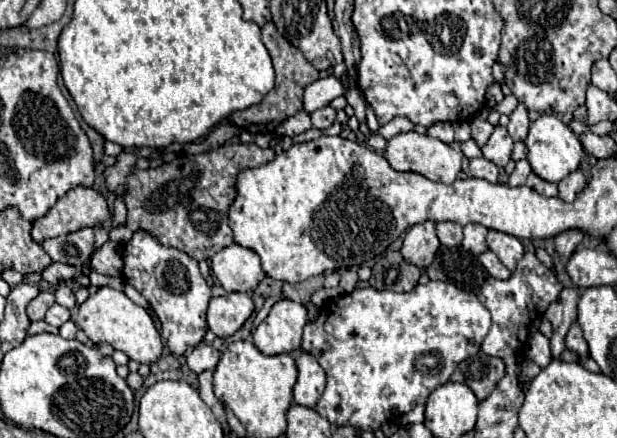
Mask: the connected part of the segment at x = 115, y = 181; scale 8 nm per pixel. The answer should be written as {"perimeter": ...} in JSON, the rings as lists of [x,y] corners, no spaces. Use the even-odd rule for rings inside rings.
{"perimeter":[[[237,142],[237,144],[223,144],[211,152],[197,154],[197,156],[179,156],[173,162],[167,162],[159,168],[137,170],[135,168],[135,154],[123,152],[123,154],[119,154],[119,162],[105,170],[105,176],[107,176],[107,186],[111,192],[117,194],[117,190],[119,192],[127,190],[125,192],[125,204],[127,204],[127,222],[125,224],[133,232],[147,230],[163,246],[183,250],[195,260],[209,260],[219,250],[233,244],[233,232],[227,224],[227,212],[229,212],[229,206],[233,204],[233,200],[237,196],[237,188],[235,188],[237,174],[247,170],[247,168],[257,168],[261,164],[267,164],[273,158],[275,158],[275,152],[271,148],[263,150],[257,144]]]}

